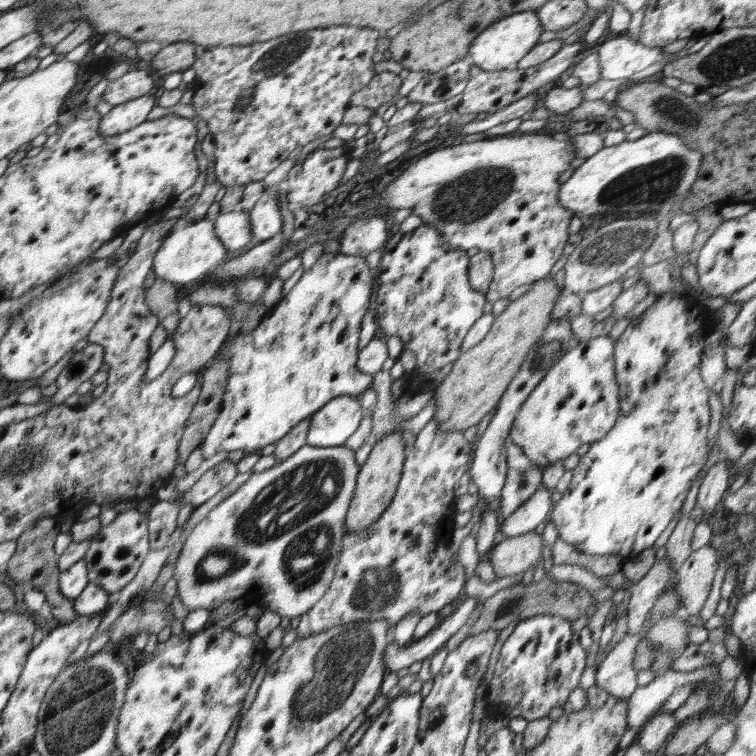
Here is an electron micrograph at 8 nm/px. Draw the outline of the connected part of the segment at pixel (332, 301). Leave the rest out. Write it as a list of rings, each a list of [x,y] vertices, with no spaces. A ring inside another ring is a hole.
[[[324,252],[321,257],[307,270],[303,272],[302,278],[294,284],[292,290],[285,294],[277,304],[270,309],[270,312],[264,317],[258,326],[248,334],[238,333],[221,347],[220,352],[214,361],[228,362],[229,364],[229,377],[226,383],[226,390],[223,392],[221,409],[214,424],[210,427],[207,436],[201,442],[203,458],[212,458],[218,452],[230,452],[233,450],[243,450],[246,453],[252,453],[263,449],[272,442],[277,442],[287,432],[290,432],[294,426],[302,422],[306,417],[311,416],[320,407],[330,402],[333,398],[350,395],[357,396],[362,394],[367,388],[372,387],[373,375],[366,374],[358,370],[354,366],[355,352],[358,350],[359,334],[361,329],[361,322],[363,316],[367,314],[368,306],[370,304],[370,296],[372,296],[372,281],[374,274],[371,272],[367,260],[360,255],[347,255],[340,252]]]

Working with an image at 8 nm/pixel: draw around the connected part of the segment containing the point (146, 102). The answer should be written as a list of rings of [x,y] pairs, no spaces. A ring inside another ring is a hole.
[[[148,94],[111,107],[110,112],[100,119],[98,134],[116,136],[142,124],[156,106],[154,101],[154,94]]]

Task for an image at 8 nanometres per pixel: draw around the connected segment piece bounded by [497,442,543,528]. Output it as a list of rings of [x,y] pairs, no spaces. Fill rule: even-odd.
[[[508,442],[507,445],[507,470],[506,484],[502,490],[502,500],[497,514],[499,528],[502,528],[505,518],[538,491],[543,476],[538,465],[512,442]]]

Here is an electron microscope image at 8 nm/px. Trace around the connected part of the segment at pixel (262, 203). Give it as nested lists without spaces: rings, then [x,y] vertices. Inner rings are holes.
[[[280,186],[266,188],[253,207],[247,210],[251,222],[252,244],[268,240],[277,232],[282,232],[282,215],[277,203],[279,188]]]

